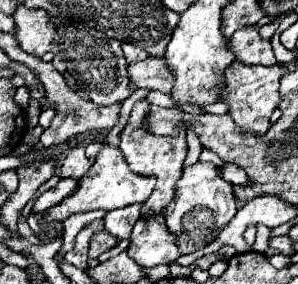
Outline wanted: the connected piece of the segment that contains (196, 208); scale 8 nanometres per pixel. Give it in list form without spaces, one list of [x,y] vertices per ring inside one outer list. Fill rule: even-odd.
[[[197,162],[183,168],[183,176],[175,184],[175,198],[163,210],[165,224],[175,234],[179,250],[183,254],[201,252],[207,248],[219,232],[233,220],[237,212],[237,202],[233,196],[233,186],[219,176],[219,170],[209,162]]]

